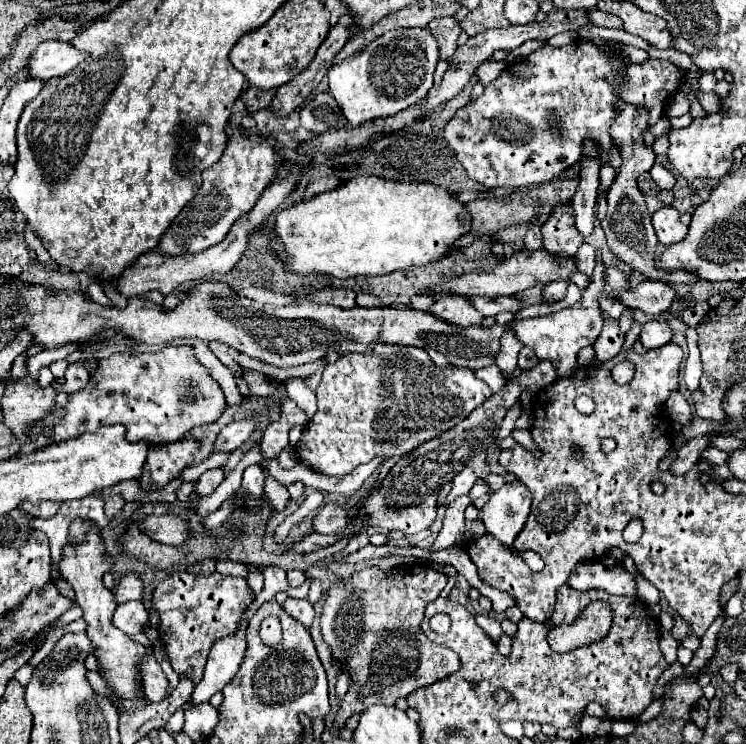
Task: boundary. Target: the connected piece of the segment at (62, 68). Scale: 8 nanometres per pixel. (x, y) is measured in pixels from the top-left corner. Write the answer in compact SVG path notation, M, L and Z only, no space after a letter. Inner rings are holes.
M47 40L47 42L39 44L35 54L31 56L29 74L31 74L31 78L41 78L47 82L49 78L69 74L85 58L87 58L87 52L81 52L67 42Z

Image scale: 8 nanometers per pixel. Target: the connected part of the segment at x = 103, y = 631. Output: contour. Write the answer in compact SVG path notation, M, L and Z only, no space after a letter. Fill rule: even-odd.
M89 530L85 540L77 546L73 546L71 542L63 548L61 552L61 562L59 562L59 570L61 570L61 578L65 578L75 594L77 594L77 604L83 606L85 612L85 620L87 620L87 636L93 640L95 644L95 656L103 668L103 678L105 682L117 692L117 696L121 696L121 706L119 712L131 710L131 708L143 708L145 706L145 698L141 692L141 684L137 682L137 660L141 656L145 656L147 648L143 644L135 644L131 642L131 638L127 634L123 634L121 630L117 630L111 622L113 612L117 608L113 594L105 588L103 584L103 574L109 572L115 566L113 556L105 550L103 538L97 534L97 530Z

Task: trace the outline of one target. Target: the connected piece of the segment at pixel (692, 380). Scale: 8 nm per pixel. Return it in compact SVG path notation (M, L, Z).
M687 328L687 344L689 344L689 356L685 360L685 384L689 392L695 392L699 388L699 378L701 378L701 358L699 358L695 328Z

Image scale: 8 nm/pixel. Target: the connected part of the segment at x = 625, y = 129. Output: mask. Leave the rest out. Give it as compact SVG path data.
M623 104L617 106L621 110L617 110L617 120L613 122L611 126L611 136L613 140L617 142L617 148L621 150L621 156L623 156L623 166L619 168L609 192L607 192L607 214L605 218L601 220L601 228L605 230L605 238L607 238L607 246L609 246L609 252L621 260L623 264L627 264L631 270L635 272L641 272L645 274L647 278L651 278L651 274L655 270L659 270L655 266L655 256L657 256L657 236L655 236L655 230L653 230L653 224L651 224L651 214L647 210L647 204L645 204L645 196L641 194L639 186L637 186L637 178L651 170L651 166L655 164L655 154L653 150L649 150L645 144L643 144L643 134L647 130L647 120L649 120L649 112L643 110L643 108L631 108L629 104Z

